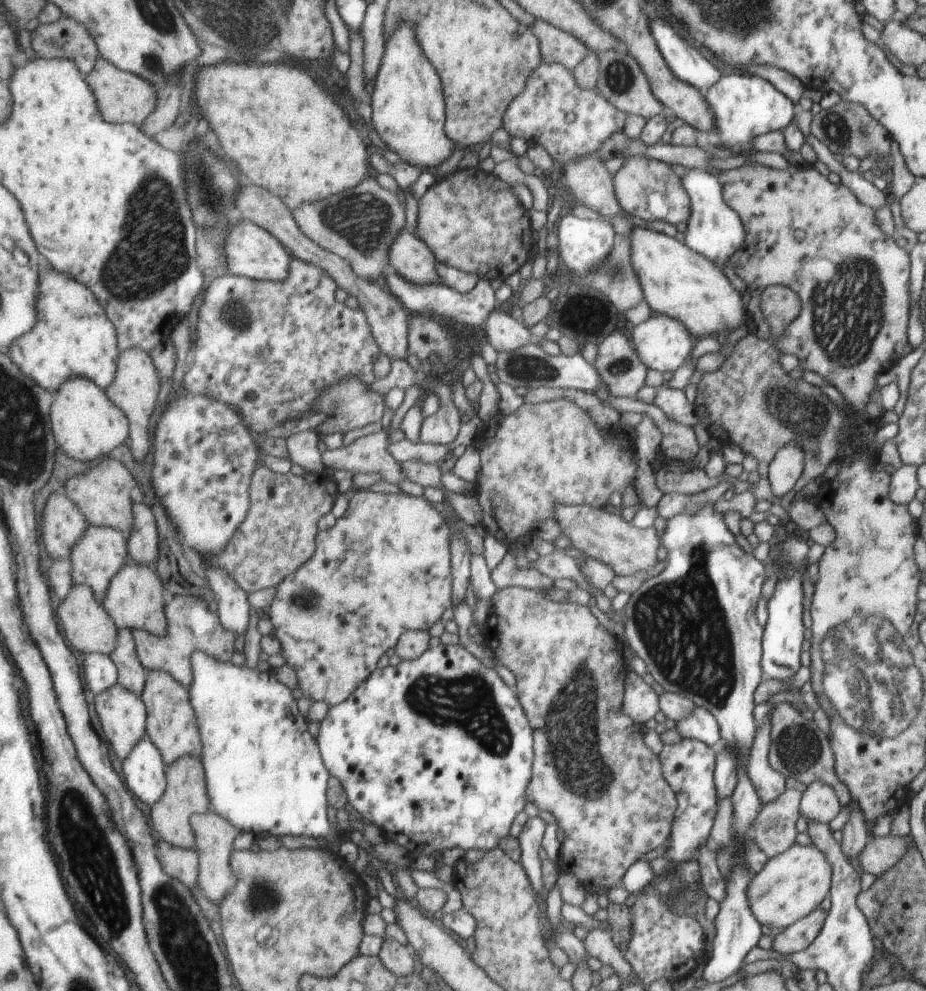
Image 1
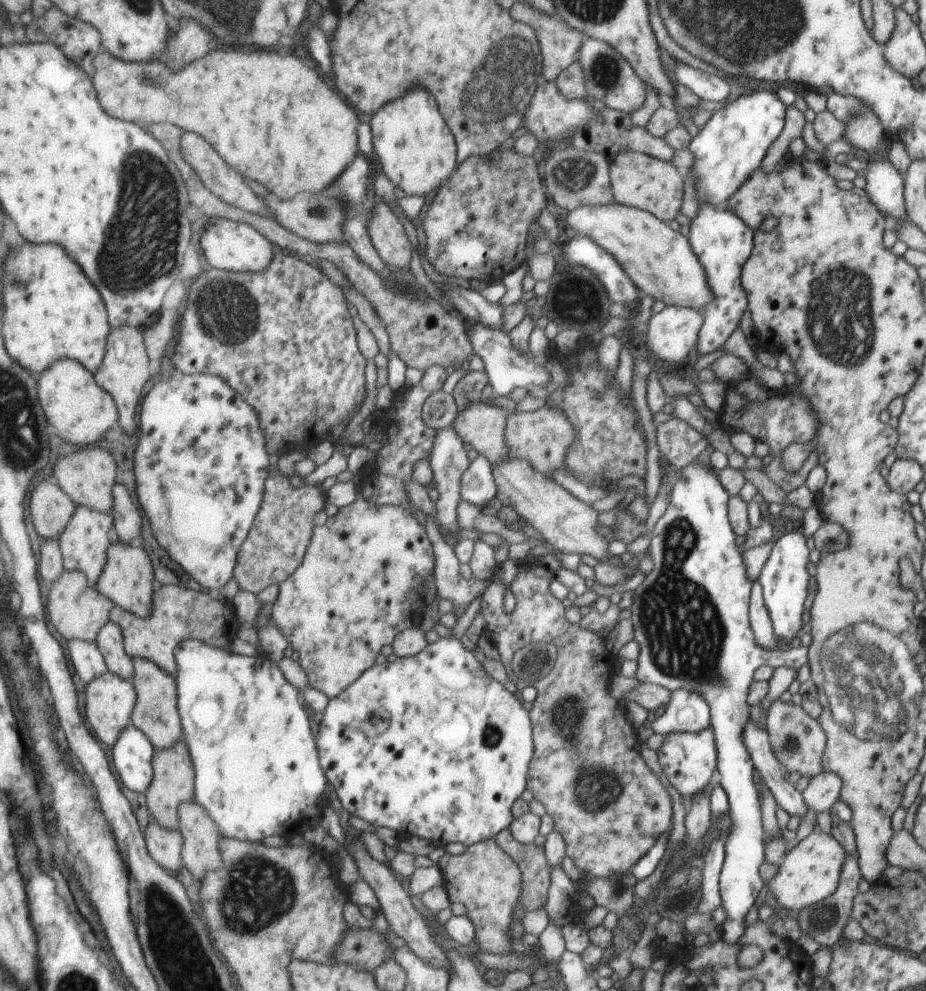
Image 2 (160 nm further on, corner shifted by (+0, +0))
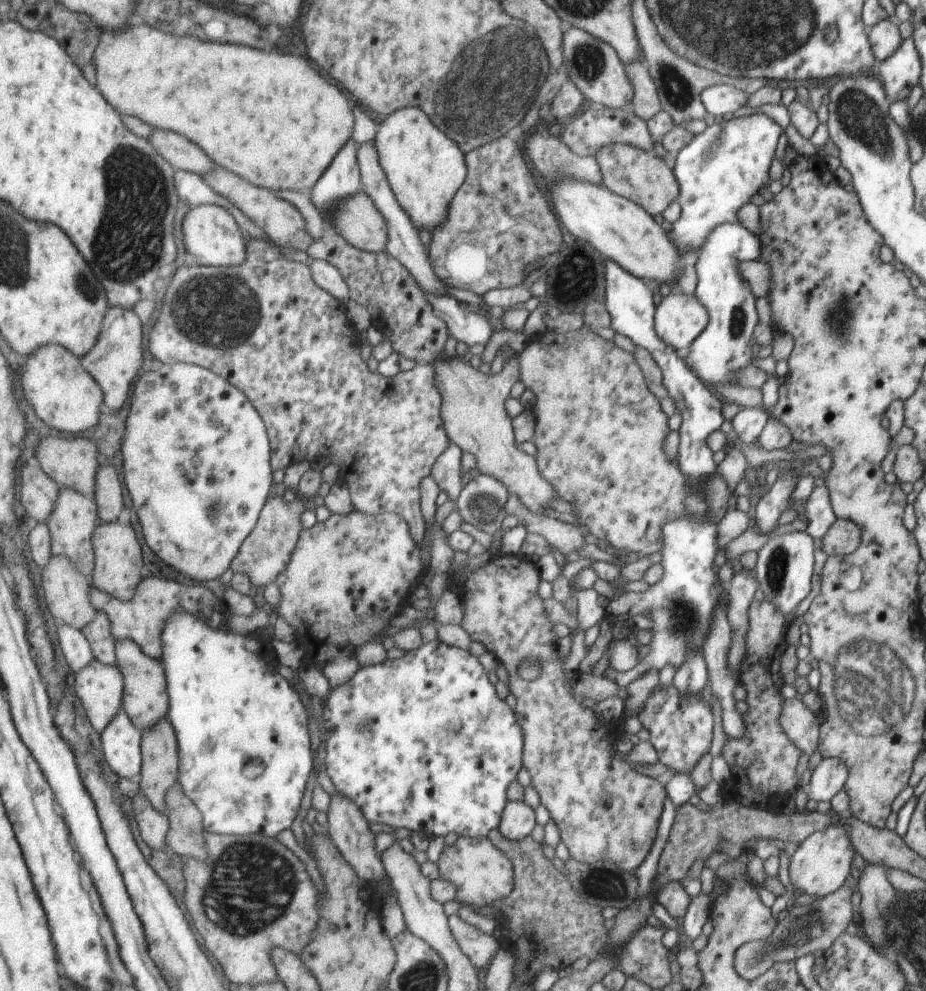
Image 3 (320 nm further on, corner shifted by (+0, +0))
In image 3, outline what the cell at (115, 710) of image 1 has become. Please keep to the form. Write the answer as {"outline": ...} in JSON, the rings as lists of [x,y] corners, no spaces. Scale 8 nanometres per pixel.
{"outline":[[[98,658],[74,674],[74,691],[99,734],[123,708],[124,686],[121,669],[102,663]]]}

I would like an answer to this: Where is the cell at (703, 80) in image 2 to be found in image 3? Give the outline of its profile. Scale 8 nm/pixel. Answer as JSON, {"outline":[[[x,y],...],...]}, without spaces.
{"outline":[[[731,84],[713,85],[702,90],[700,101],[706,112],[719,119],[744,106],[748,96],[744,90],[737,89]]]}

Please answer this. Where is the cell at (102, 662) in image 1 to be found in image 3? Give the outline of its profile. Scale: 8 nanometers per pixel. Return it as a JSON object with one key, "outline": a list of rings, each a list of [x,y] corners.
{"outline":[[[63,623],[57,624],[58,644],[73,673],[83,670],[97,658],[82,630]]]}

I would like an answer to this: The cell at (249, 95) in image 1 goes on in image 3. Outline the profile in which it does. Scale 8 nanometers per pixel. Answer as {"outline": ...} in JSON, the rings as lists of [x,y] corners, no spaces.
{"outline":[[[128,24],[124,31],[110,31],[107,29],[101,37],[94,56],[94,64],[97,65],[97,88],[103,93],[105,100],[109,101],[122,115],[139,117],[143,122],[154,128],[167,129],[187,137],[196,145],[199,145],[213,160],[215,165],[222,166],[251,184],[265,187],[272,191],[293,190],[296,192],[310,193],[315,183],[323,176],[331,166],[333,159],[340,154],[344,146],[351,138],[353,132],[353,108],[347,100],[347,96],[341,92],[341,88],[335,84],[331,86],[331,80],[325,78],[321,72],[315,74],[315,68],[309,60],[295,56],[295,54],[283,54],[283,52],[265,52],[241,44],[219,44],[219,42],[205,42],[197,36],[173,36],[169,32],[155,28],[147,24]]]}

